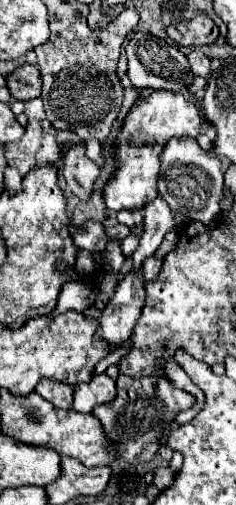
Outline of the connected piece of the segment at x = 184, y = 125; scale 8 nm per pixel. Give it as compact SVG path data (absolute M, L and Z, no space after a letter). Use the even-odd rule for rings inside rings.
M153 91L149 97L139 97L127 117L123 119L121 133L115 139L115 157L117 165L111 179L103 187L103 201L107 209L141 209L157 193L157 175L159 175L159 155L165 143L171 137L197 137L209 129L207 119L203 117L201 105L191 93L171 93L171 91Z

